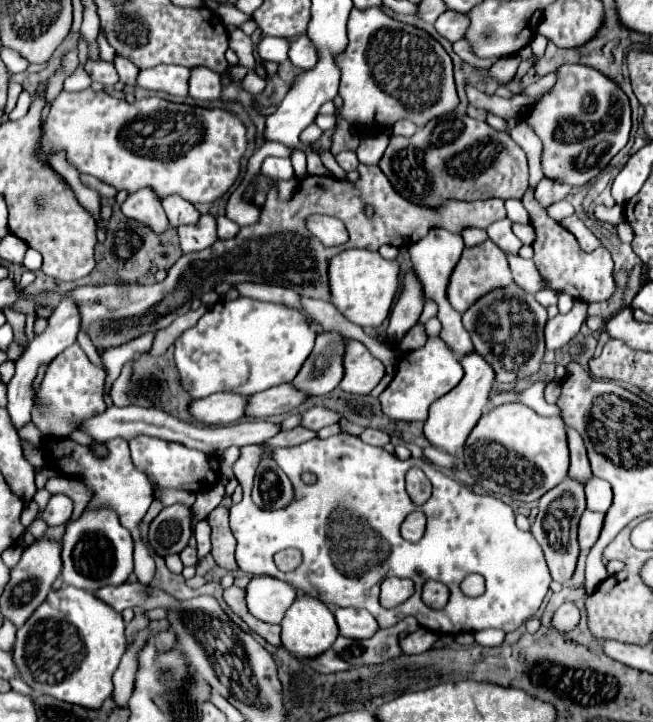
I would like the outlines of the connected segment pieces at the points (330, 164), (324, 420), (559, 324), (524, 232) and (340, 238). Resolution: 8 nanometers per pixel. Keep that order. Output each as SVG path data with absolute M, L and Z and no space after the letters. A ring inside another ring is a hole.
M320 151L319 157L323 165L338 179L338 181L346 181L346 173L338 165L331 151Z
M312 407L306 413L302 413L302 427L308 427L312 431L320 431L322 427L338 421L340 415L336 415L336 411L328 411L328 407Z
M576 301L574 309L570 313L566 313L566 315L558 313L556 317L548 319L546 329L544 329L546 349L560 349L566 343L570 343L586 319L586 309L588 309L588 305L584 301Z
M512 223L512 231L514 231L514 235L516 235L524 245L532 245L532 241L534 241L534 229L530 227L530 223L528 223L528 225Z
M312 215L306 219L306 227L308 231L318 237L326 247L336 247L336 245L344 245L348 241L348 231L344 227L344 223L336 217L328 217L328 215Z

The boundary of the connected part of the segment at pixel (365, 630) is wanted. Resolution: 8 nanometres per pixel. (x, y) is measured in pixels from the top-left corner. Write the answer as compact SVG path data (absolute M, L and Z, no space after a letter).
M336 609L334 617L342 637L368 639L378 631L376 619L364 609Z

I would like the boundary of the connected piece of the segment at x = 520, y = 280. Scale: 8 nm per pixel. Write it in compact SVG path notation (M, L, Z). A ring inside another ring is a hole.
M508 255L508 263L512 269L514 281L528 293L536 293L542 289L548 289L548 283L544 283L544 277L538 273L534 261L522 259L518 255Z

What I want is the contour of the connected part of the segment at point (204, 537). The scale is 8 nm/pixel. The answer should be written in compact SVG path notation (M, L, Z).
M198 521L194 527L194 537L198 541L198 557L204 559L210 553L210 525L206 521Z

